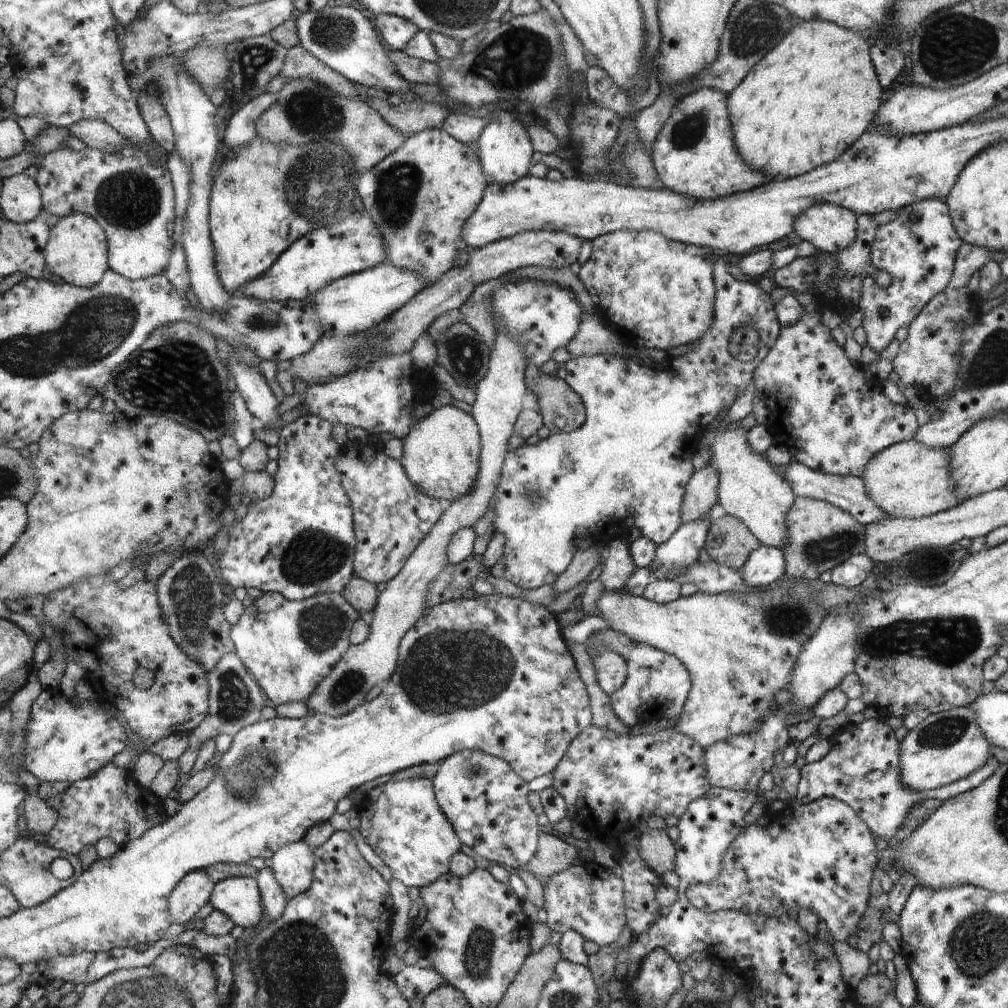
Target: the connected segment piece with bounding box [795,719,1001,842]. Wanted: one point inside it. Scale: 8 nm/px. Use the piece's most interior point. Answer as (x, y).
(863, 767)

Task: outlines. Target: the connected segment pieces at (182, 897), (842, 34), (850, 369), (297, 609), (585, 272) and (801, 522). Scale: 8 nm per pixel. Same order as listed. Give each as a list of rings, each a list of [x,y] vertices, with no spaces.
[[[206,869],[191,872],[170,898],[170,910],[176,918],[176,923],[187,927],[194,926],[196,914],[213,899],[217,883]]]
[[[823,20],[798,22],[727,96],[738,154],[754,172],[762,172],[772,180],[805,175],[836,160],[865,134],[876,118],[882,102],[881,82],[876,75],[872,44],[861,34]]]
[[[804,311],[794,326],[781,328],[774,346],[758,363],[753,376],[755,396],[768,410],[765,424],[776,436],[776,443],[788,448],[792,460],[824,474],[862,477],[873,456],[890,445],[914,439],[919,431],[914,412],[908,406],[892,404],[884,398],[879,377],[866,378],[864,370],[846,358],[816,312]]]
[[[276,592],[258,593],[256,602],[245,606],[244,614],[233,624],[232,636],[236,645],[234,650],[252,678],[262,688],[270,705],[291,701],[306,702],[314,694],[321,680],[330,676],[330,672],[349,650],[350,631],[358,618],[360,616],[357,610],[341,593],[321,593],[301,601],[286,600],[285,596]]]
[[[618,230],[593,239],[591,256],[581,264],[577,276],[595,304],[593,314],[616,330],[628,346],[669,351],[698,342],[713,327],[717,292],[714,260],[711,248],[668,240],[654,230]]]
[[[797,497],[785,521],[788,540],[781,551],[786,558],[787,576],[813,580],[845,563],[850,556],[865,552],[865,525],[830,502]]]

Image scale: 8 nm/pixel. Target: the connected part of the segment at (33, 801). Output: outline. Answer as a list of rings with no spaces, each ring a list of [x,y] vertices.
[[[28,792],[25,798],[25,816],[28,823],[28,833],[47,837],[60,820],[59,810],[48,806],[46,799],[38,792]]]

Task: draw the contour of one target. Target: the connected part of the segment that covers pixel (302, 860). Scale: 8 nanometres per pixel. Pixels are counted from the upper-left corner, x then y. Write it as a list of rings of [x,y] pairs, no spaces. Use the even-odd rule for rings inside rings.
[[[304,839],[288,844],[272,856],[271,869],[282,892],[285,892],[287,901],[308,891],[312,886],[316,860],[314,849]]]

